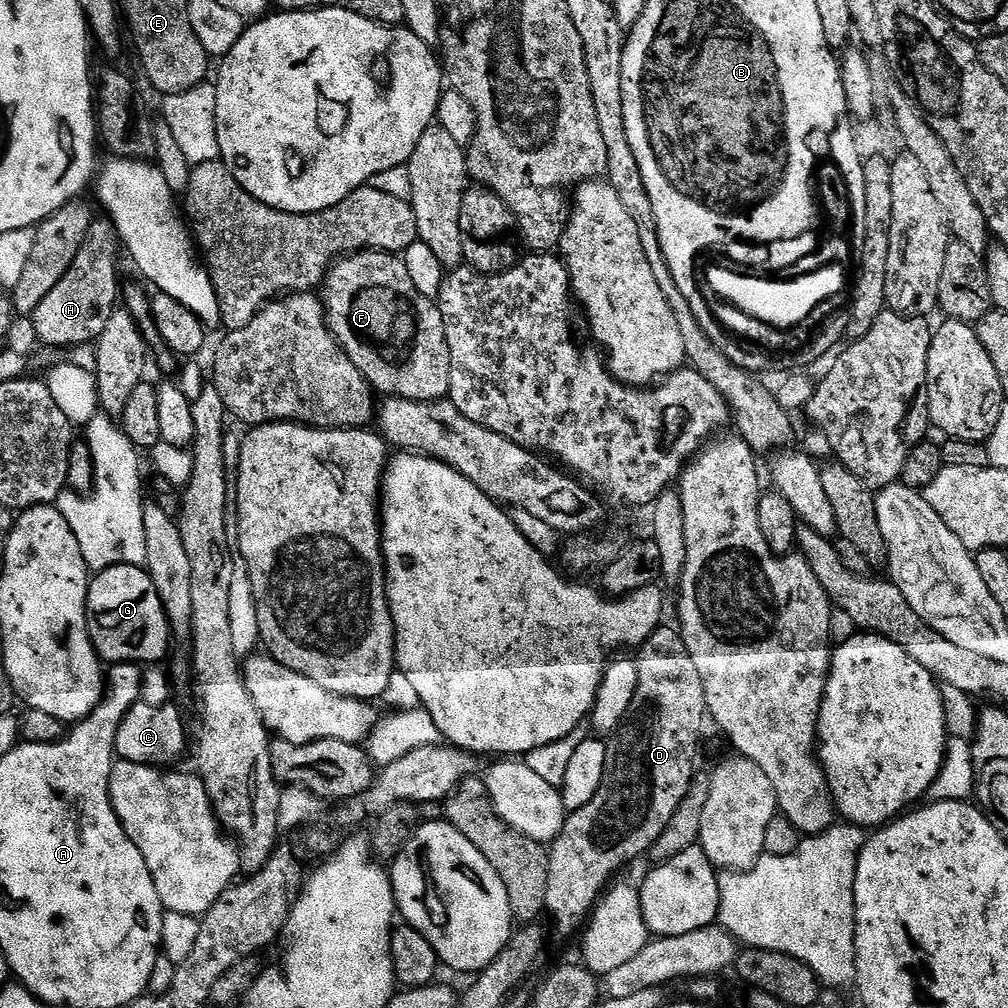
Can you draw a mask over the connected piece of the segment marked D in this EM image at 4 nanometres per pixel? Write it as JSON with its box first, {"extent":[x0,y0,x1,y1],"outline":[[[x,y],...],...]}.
{"extent":[544,626,706,936],"outline":[[[661,626],[653,630],[650,638],[640,645],[634,659],[638,686],[632,699],[630,719],[611,733],[607,741],[602,782],[586,806],[577,812],[567,813],[562,830],[548,848],[544,912],[552,919],[560,936],[570,935],[591,917],[593,908],[613,879],[611,876],[619,868],[626,867],[631,860],[638,859],[643,852],[645,855],[651,849],[662,830],[666,830],[670,818],[674,818],[674,810],[684,801],[688,787],[692,785],[692,755],[700,740],[700,727],[706,721],[702,678],[698,678],[698,670],[694,670],[694,662],[675,627]]]}

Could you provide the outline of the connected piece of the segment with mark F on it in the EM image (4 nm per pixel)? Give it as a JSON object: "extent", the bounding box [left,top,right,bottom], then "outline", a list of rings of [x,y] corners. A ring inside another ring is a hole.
{"extent":[322,252,452,402],"outline":[[[354,252],[340,257],[324,277],[322,296],[326,301],[328,329],[350,362],[358,366],[360,373],[379,395],[381,392],[381,397],[414,402],[430,402],[447,397],[452,363],[444,337],[442,314],[433,301],[414,290],[414,282],[410,282],[410,274],[406,274],[406,266],[399,255],[390,252]]]}

